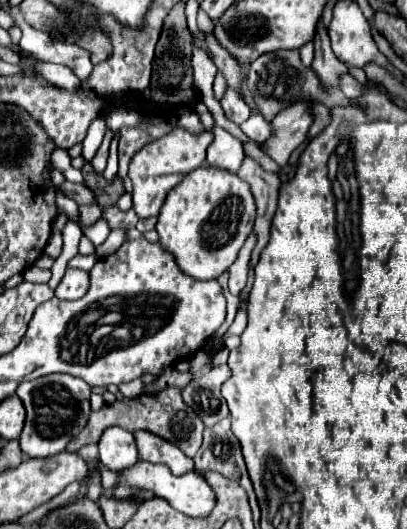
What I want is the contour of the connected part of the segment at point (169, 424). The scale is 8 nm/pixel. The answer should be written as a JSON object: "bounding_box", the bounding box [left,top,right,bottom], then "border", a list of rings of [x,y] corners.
{"bounding_box":[66,387,204,455],"border":[[[166,387],[156,395],[144,393],[144,395],[134,397],[134,399],[114,401],[110,405],[104,405],[100,411],[92,411],[90,417],[88,417],[88,423],[84,425],[84,429],[68,443],[66,449],[68,451],[78,451],[84,445],[98,443],[104,429],[108,429],[110,425],[120,425],[128,431],[140,431],[140,429],[152,431],[158,437],[174,443],[184,455],[186,455],[186,445],[200,445],[202,443],[202,431],[204,431],[202,419],[182,399],[182,389],[180,387]]]}

